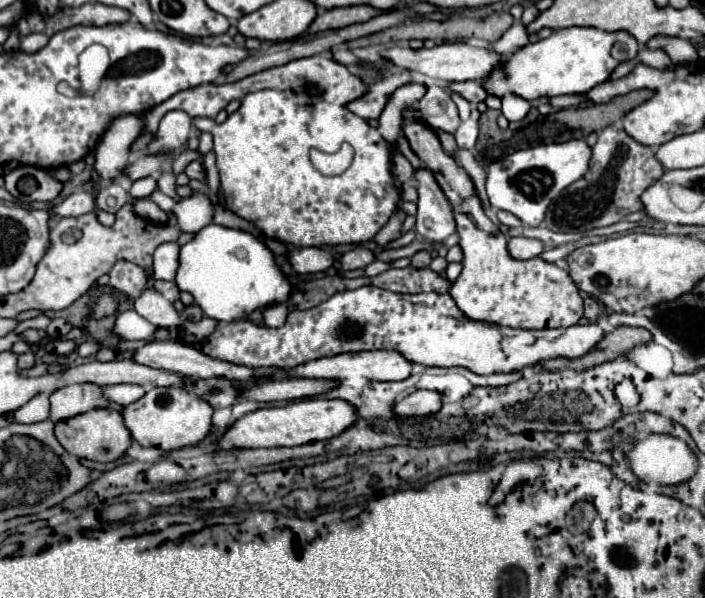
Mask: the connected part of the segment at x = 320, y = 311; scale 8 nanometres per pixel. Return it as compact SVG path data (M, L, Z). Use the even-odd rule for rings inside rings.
M359 287L355 291L335 293L331 299L323 301L315 309L297 311L293 309L287 315L287 321L279 329L253 325L251 321L237 321L237 323L219 323L217 329L203 341L201 351L209 357L235 361L239 365L263 365L263 367L277 367L277 369L291 369L297 365L305 365L309 361L321 357L333 357L341 353L359 353L359 351L373 351L373 349L395 349L403 353L409 361L429 365L429 367L465 367L477 375L493 375L493 373L513 373L521 371L523 367L533 367L547 359L567 357L579 359L593 351L597 343L605 337L605 331L597 323L589 325L573 325L573 327L559 327L559 329L511 329L501 325L491 325L483 321L473 321L461 313L449 293L417 293L417 295L397 295L379 287Z

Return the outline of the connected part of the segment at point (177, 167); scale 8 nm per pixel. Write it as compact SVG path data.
M191 149L183 151L183 153L175 159L175 163L173 163L173 173L179 175L181 171L185 171L185 167L187 167L191 161L203 161L203 155L201 155L199 151L191 151Z

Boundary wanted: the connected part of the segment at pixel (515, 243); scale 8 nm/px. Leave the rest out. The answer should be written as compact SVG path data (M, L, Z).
M511 237L509 239L509 253L515 259L533 259L545 251L543 241L527 239L527 237Z

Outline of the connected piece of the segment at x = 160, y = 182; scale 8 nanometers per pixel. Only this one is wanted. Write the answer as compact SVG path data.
M163 173L157 179L157 189L163 191L165 195L169 195L169 197L177 197L177 193L175 193L175 175L173 173Z

